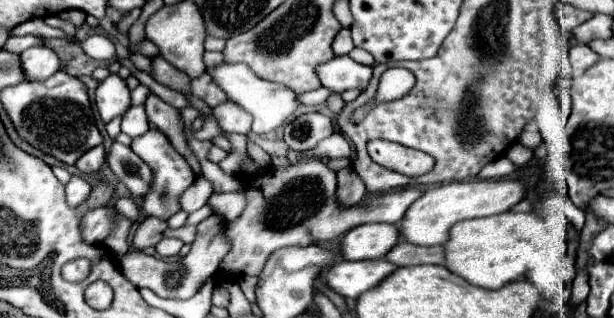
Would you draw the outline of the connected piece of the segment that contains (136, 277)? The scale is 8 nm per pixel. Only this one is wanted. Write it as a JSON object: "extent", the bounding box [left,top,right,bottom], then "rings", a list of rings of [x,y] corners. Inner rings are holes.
{"extent":[118,215,228,299],"rings":[[[210,215],[202,223],[198,223],[196,239],[190,245],[188,255],[184,255],[176,263],[162,261],[158,257],[136,251],[136,253],[126,253],[120,257],[120,261],[118,261],[120,269],[122,269],[124,277],[130,279],[138,289],[148,287],[158,297],[164,297],[164,299],[188,299],[188,297],[196,295],[200,291],[200,287],[204,285],[204,281],[216,273],[220,259],[224,259],[224,255],[228,253],[228,241],[224,239],[224,225],[226,225],[226,221],[218,215]]]}

